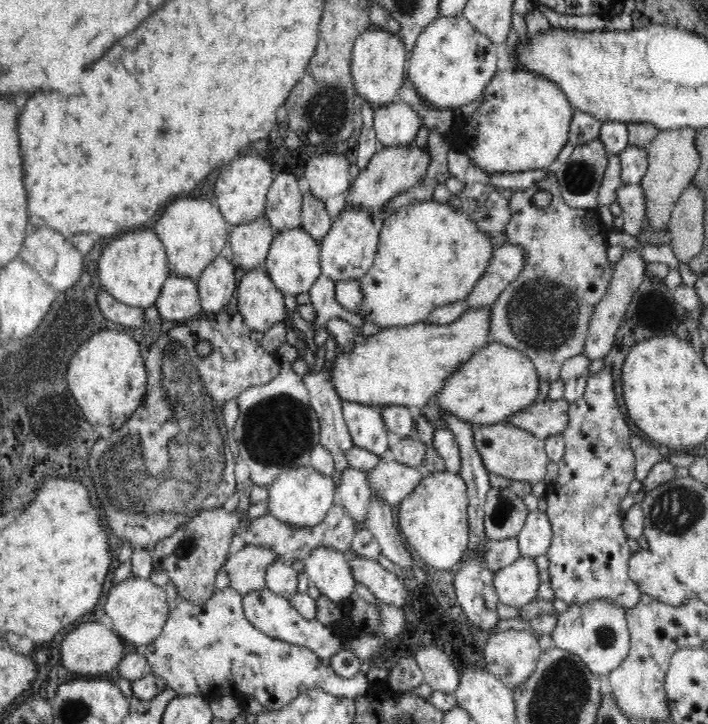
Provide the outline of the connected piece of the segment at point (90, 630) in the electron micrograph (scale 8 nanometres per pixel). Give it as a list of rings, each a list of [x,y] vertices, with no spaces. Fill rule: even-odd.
[[[90,621],[66,633],[60,642],[60,650],[54,656],[60,660],[60,664],[66,668],[68,674],[98,675],[116,669],[122,658],[126,656],[124,649],[122,638],[119,638],[113,629],[110,630],[101,623]]]

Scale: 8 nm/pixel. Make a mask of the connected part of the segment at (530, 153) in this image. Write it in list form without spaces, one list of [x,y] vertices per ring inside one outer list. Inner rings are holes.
[[[499,70],[483,88],[482,98],[480,108],[464,120],[450,144],[458,146],[458,152],[466,154],[486,174],[549,170],[569,139],[574,108],[566,95],[542,76]]]

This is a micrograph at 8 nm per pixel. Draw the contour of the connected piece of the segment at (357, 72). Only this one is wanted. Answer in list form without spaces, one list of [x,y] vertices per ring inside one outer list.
[[[371,25],[363,34],[357,36],[352,48],[350,74],[355,93],[370,104],[388,104],[398,100],[398,90],[406,84],[403,78],[406,72],[408,55],[401,35],[386,31],[386,28]]]

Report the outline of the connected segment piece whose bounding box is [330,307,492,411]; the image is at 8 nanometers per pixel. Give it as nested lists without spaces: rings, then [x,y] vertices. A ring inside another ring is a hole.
[[[490,307],[466,310],[454,323],[436,325],[419,323],[410,327],[392,327],[382,329],[364,338],[364,342],[356,342],[354,348],[346,354],[342,352],[334,366],[330,368],[330,378],[336,394],[342,400],[365,404],[365,406],[386,407],[402,406],[413,411],[421,409],[432,396],[441,389],[446,377],[453,373],[462,363],[492,340],[487,328],[490,324]]]

